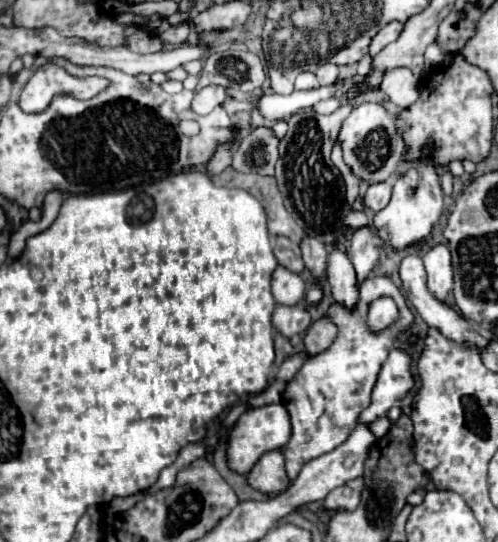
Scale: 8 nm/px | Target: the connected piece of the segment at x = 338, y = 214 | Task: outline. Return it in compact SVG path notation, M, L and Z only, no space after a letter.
M343 102L339 110L329 116L317 116L315 112L301 112L289 118L289 130L279 142L279 160L275 164L275 180L283 194L285 208L297 220L307 236L317 236L323 244L337 244L343 240L341 228L357 230L369 226L365 210L355 210L345 200L345 184L341 172L331 162L331 148L337 142L339 128L349 116L351 106Z

